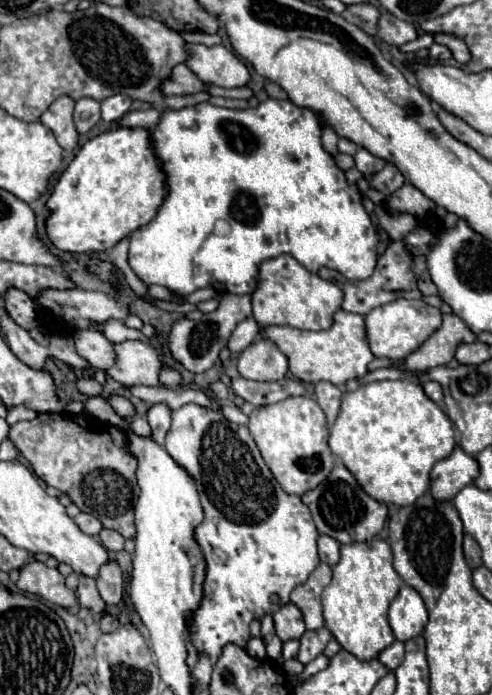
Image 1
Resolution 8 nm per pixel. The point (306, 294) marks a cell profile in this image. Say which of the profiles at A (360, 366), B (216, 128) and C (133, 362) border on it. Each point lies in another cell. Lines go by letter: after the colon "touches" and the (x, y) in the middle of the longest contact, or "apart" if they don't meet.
A: touches (302, 328)
B: touches (278, 256)
C: apart

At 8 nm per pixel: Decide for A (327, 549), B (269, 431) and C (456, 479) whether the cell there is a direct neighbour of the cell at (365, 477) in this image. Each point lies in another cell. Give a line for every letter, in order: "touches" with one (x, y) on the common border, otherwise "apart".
A: apart
B: touches (329, 446)
C: touches (435, 463)

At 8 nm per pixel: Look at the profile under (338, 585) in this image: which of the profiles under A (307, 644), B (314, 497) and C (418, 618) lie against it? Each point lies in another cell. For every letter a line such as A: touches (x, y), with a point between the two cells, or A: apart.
A: touches (329, 631)
B: touches (361, 541)
C: touches (388, 610)

